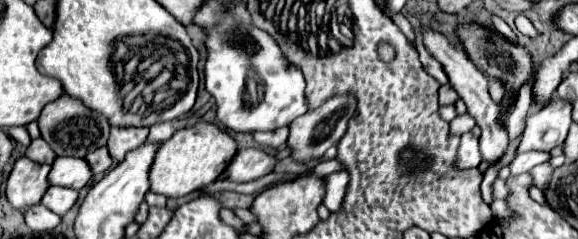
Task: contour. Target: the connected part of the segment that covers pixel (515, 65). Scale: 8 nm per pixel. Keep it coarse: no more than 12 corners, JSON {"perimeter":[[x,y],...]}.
{"perimeter":[[459,24],[467,58],[503,82],[499,124],[525,84],[535,82],[529,50],[483,24]]}

